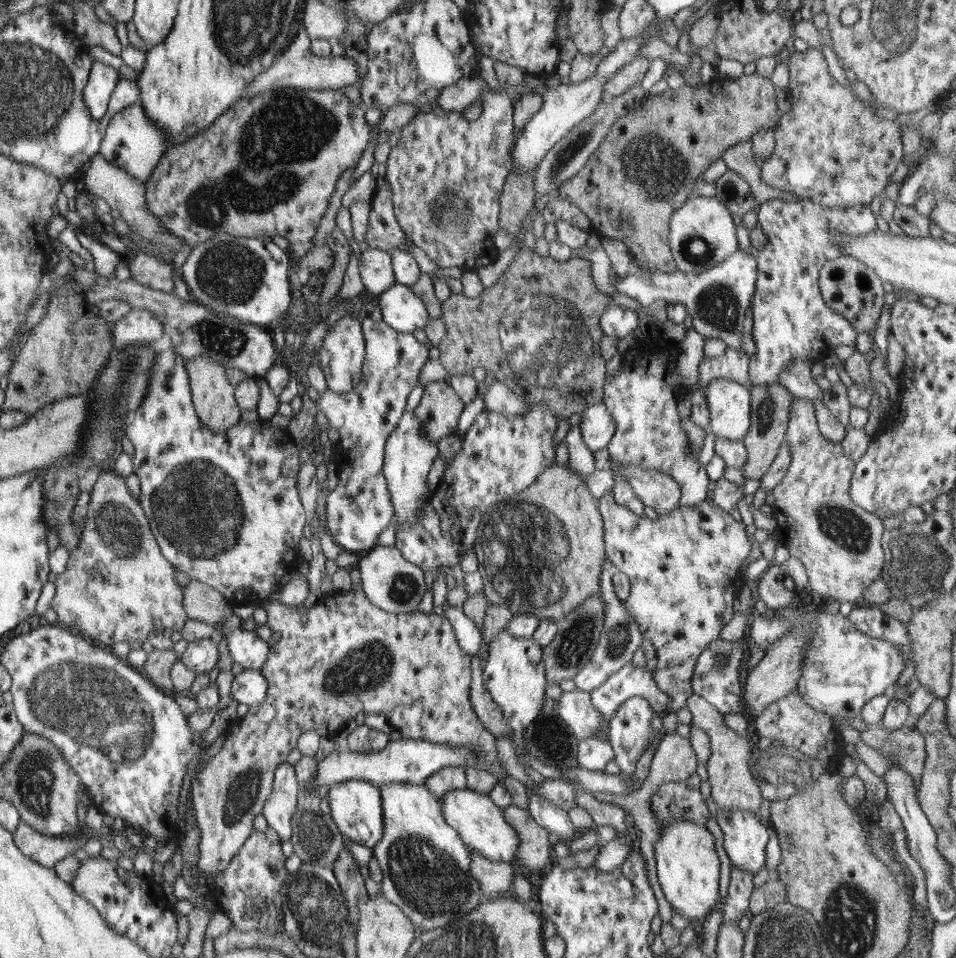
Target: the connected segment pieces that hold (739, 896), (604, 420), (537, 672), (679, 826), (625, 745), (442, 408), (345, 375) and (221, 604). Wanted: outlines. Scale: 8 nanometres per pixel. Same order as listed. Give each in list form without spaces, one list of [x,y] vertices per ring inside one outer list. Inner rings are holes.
[[[732,865],[729,891],[721,908],[721,922],[737,922],[749,910],[750,894],[754,890],[753,872]]]
[[[603,402],[594,403],[581,412],[579,427],[586,446],[595,453],[607,447],[615,431],[615,422]]]
[[[505,628],[493,642],[489,644],[490,650],[487,663],[483,668],[483,681],[490,692],[491,697],[496,701],[498,707],[504,713],[504,719],[508,727],[514,729],[514,733],[524,733],[524,729],[532,723],[540,714],[544,704],[545,662],[543,659],[543,647],[531,638],[514,638]]]
[[[684,819],[662,824],[661,833],[654,844],[657,877],[666,900],[678,914],[695,920],[707,916],[719,902],[718,878],[720,860],[714,846],[714,836],[704,825]]]
[[[633,696],[620,704],[610,718],[613,760],[624,774],[634,774],[637,762],[650,745],[654,713],[644,697]]]
[[[442,380],[430,382],[423,388],[421,401],[413,413],[424,427],[426,436],[438,442],[442,436],[457,431],[464,406],[465,402],[462,402],[450,382]]]
[[[351,313],[344,315],[328,329],[322,348],[317,358],[326,376],[328,389],[335,394],[352,391],[362,381],[362,368],[365,365],[364,337],[358,318],[352,318]]]
[[[194,579],[188,580],[184,599],[190,619],[214,626],[224,616],[229,602],[218,589]]]

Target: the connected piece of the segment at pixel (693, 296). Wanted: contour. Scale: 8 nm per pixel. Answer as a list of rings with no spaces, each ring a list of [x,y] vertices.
[[[738,247],[733,255],[724,262],[716,264],[710,271],[694,275],[693,273],[644,272],[631,265],[626,276],[617,282],[615,287],[620,294],[634,299],[642,307],[653,305],[656,302],[684,304],[687,314],[692,317],[693,326],[704,338],[722,338],[728,350],[742,351],[742,322],[746,310],[750,307],[751,299],[755,294],[757,280],[756,257],[744,252]]]

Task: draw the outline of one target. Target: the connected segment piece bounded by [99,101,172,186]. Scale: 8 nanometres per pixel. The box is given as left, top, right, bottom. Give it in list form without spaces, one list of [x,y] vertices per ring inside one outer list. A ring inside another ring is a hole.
[[[136,101],[125,109],[116,112],[110,119],[99,153],[106,160],[123,168],[146,186],[149,176],[153,174],[154,167],[172,148],[167,134],[168,132],[161,130],[157,124],[149,119],[149,116],[145,115],[145,109],[142,108],[139,101]]]

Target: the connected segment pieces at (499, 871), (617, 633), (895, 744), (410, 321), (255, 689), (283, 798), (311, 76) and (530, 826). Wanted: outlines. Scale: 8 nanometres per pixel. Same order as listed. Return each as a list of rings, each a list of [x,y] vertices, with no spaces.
[[[470,852],[470,860],[472,876],[478,881],[483,897],[516,895],[512,889],[515,876],[510,863],[490,861],[474,852]]]
[[[605,558],[603,571],[600,576],[601,597],[604,601],[604,626],[599,638],[599,643],[592,653],[588,664],[576,674],[573,678],[576,688],[591,693],[594,689],[598,689],[601,684],[608,680],[615,672],[618,672],[623,666],[626,666],[634,658],[634,652],[640,648],[642,644],[643,633],[639,629],[638,623],[632,621],[629,610],[625,607],[624,602],[616,596],[613,589],[613,576],[617,568],[614,563]]]
[[[866,730],[860,732],[864,744],[874,749],[879,754],[889,758],[894,764],[900,765],[908,776],[914,780],[914,788],[918,791],[927,760],[925,741],[918,730]]]
[[[395,283],[378,296],[378,302],[383,321],[398,332],[413,334],[428,322],[428,309],[408,285]]]
[[[244,669],[234,677],[231,694],[239,703],[256,707],[265,702],[269,690],[269,681],[259,670]]]
[[[283,763],[277,767],[273,779],[273,793],[265,802],[264,814],[268,826],[278,833],[282,840],[291,838],[292,818],[297,810],[299,794],[298,780],[294,766]]]
[[[305,27],[299,28],[298,37],[292,41],[292,44],[282,53],[273,66],[267,68],[265,72],[261,72],[245,88],[245,94],[240,102],[246,99],[253,99],[254,95],[258,93],[278,88],[290,87],[299,89],[310,89],[314,91],[325,90],[325,88],[343,88],[345,86],[357,86],[361,74],[359,73],[359,66],[357,60],[350,57],[319,57],[312,51],[312,42],[309,40],[309,34],[306,32]]]
[[[508,805],[502,810],[505,821],[518,832],[520,848],[518,861],[528,870],[548,869],[553,835],[542,828],[524,809]]]

